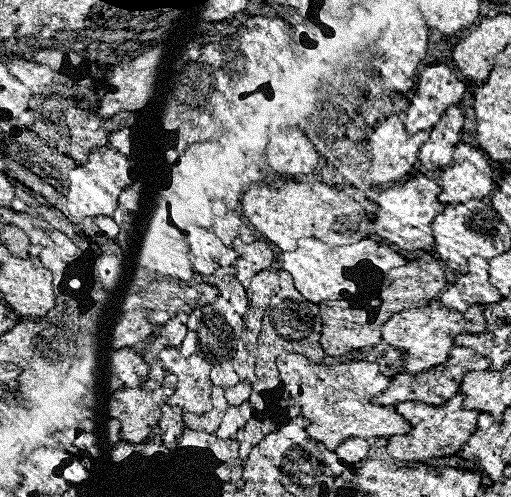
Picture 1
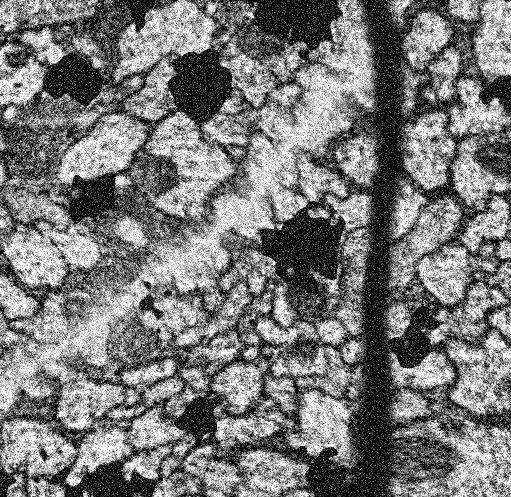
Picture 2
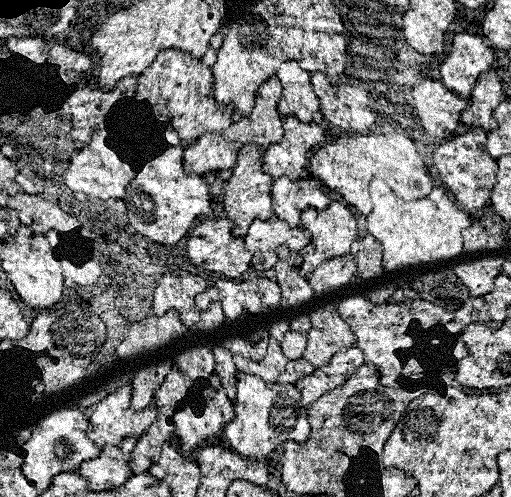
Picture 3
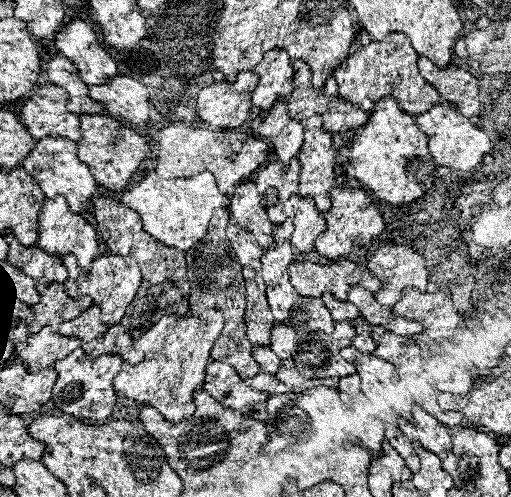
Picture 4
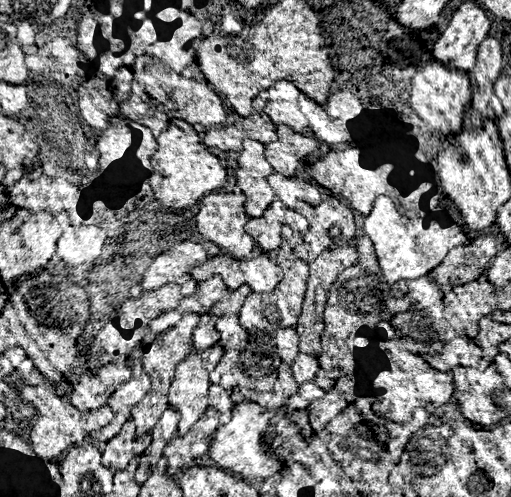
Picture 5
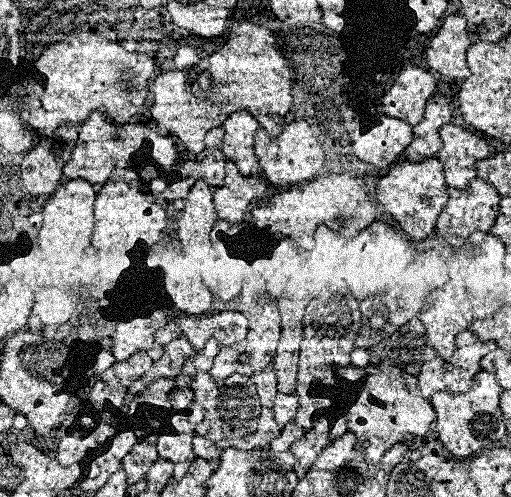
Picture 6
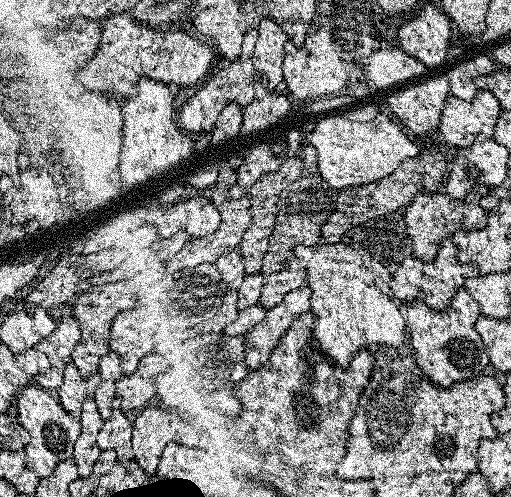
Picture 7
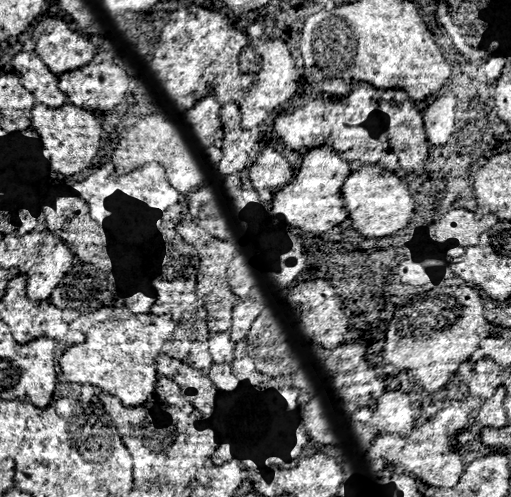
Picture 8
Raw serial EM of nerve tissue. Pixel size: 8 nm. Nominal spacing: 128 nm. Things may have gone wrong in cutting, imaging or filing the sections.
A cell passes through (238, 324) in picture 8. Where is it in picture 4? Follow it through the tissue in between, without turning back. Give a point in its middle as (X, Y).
(282, 343)

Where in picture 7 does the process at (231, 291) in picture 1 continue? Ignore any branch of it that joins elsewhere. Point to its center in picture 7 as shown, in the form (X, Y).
(235, 221)

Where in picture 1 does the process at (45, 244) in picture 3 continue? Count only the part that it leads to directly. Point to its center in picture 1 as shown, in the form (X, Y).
(28, 285)

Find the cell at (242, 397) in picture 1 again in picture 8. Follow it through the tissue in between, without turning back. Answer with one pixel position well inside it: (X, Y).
(220, 348)

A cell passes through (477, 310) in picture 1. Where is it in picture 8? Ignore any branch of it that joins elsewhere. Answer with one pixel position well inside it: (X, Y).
(47, 263)

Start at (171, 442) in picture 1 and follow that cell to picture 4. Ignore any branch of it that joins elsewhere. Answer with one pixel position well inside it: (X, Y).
(350, 386)

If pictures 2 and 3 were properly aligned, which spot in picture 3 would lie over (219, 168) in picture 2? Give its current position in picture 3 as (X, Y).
(194, 200)

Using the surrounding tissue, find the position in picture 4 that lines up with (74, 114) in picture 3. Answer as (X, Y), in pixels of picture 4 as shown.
(474, 87)

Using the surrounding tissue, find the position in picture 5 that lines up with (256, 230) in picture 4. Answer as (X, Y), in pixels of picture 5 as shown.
(318, 240)

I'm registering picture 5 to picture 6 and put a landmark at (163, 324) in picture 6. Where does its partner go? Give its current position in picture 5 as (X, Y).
(203, 263)

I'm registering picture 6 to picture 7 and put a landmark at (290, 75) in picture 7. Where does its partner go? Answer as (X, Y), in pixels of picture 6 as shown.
(267, 167)

